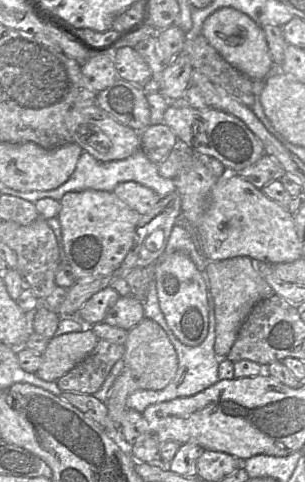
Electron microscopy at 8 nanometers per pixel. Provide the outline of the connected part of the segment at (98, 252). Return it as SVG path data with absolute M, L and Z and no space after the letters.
M86 189L70 191L60 200L58 219L62 243L76 279L110 274L131 249L141 214L119 199L113 191Z

